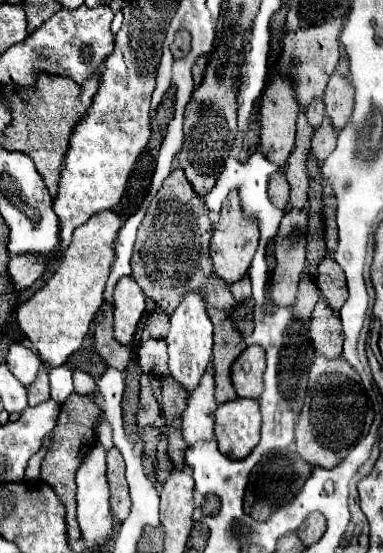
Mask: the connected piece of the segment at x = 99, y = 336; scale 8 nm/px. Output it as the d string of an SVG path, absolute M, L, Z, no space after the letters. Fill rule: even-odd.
M104 301L98 315L94 317L94 349L102 355L106 365L124 371L130 361L130 349L114 339L112 323L112 305Z

